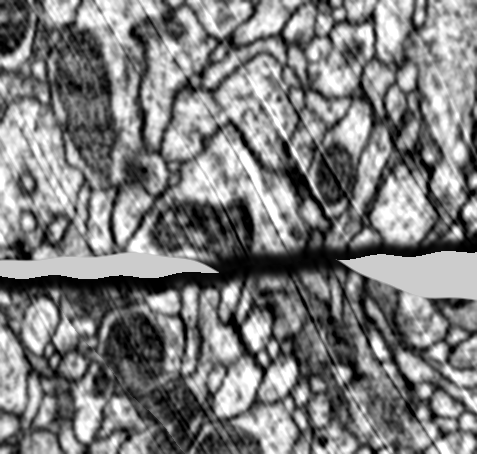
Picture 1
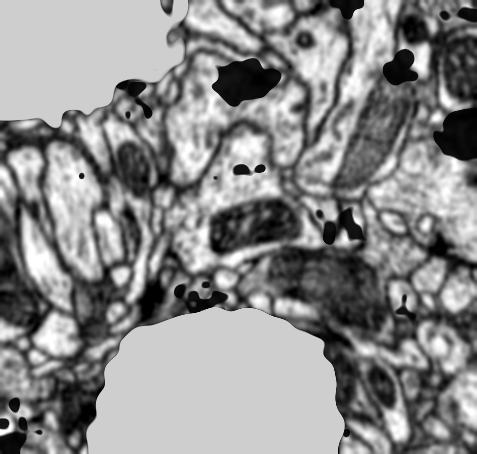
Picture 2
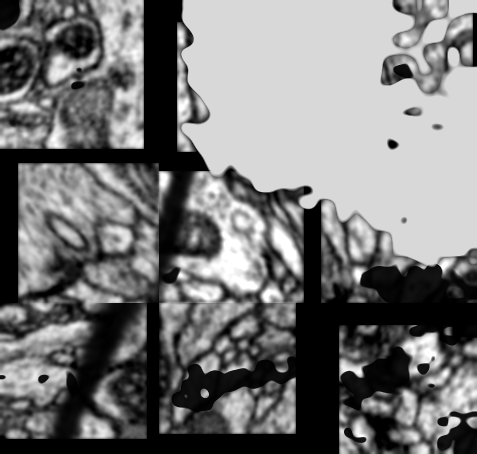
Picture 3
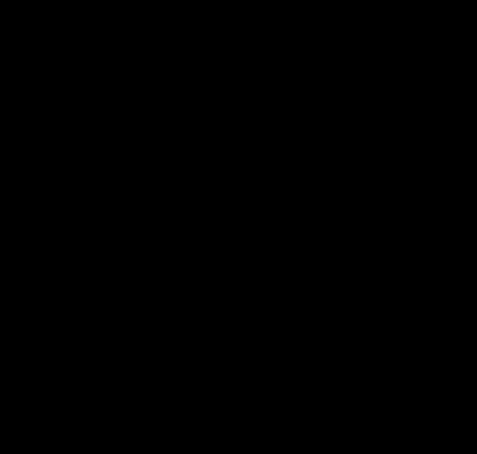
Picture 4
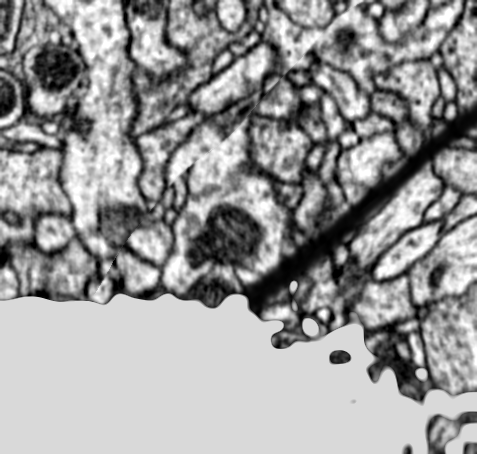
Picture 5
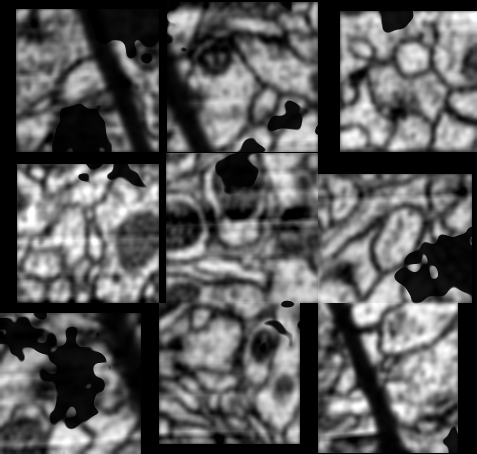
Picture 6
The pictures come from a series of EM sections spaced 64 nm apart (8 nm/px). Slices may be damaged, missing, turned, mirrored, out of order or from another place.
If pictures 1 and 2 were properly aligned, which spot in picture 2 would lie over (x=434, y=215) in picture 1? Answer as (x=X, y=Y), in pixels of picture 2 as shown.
(x=41, y=180)

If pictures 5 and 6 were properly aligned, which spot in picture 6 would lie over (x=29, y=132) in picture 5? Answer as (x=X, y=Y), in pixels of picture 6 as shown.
(x=223, y=259)

